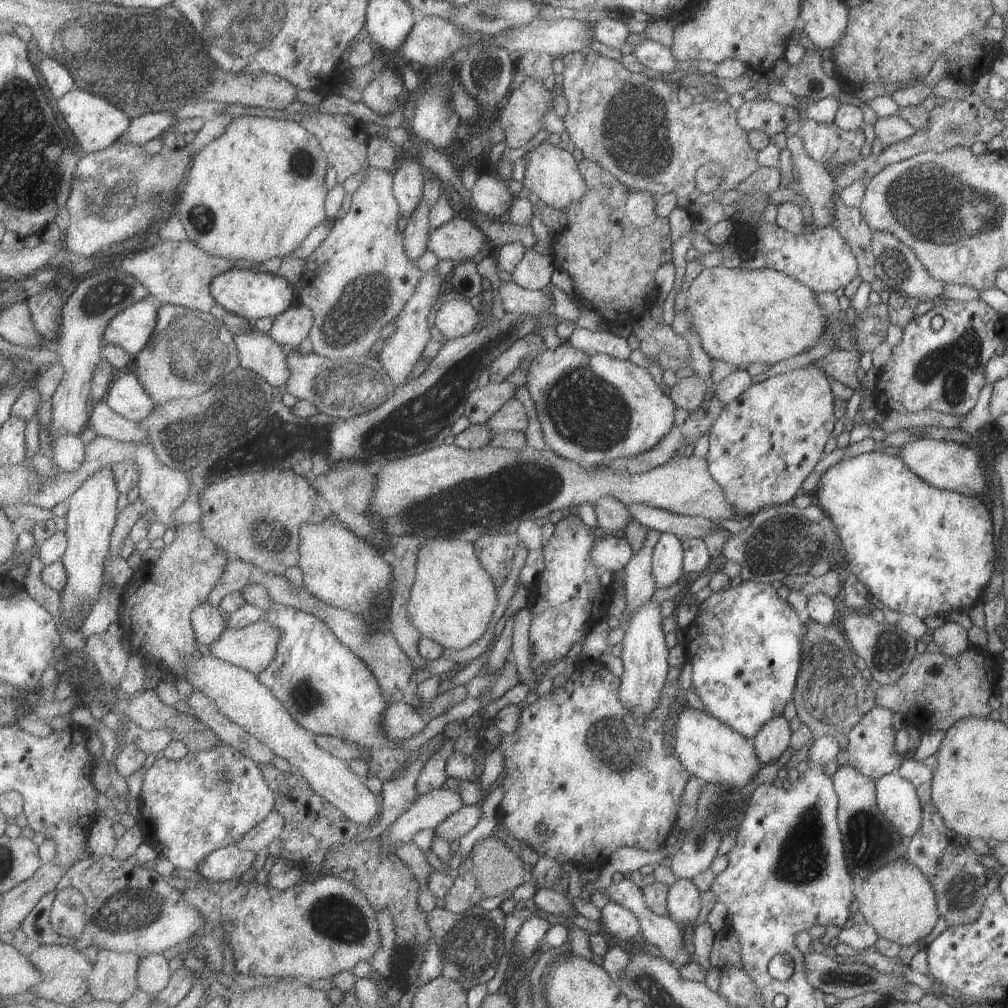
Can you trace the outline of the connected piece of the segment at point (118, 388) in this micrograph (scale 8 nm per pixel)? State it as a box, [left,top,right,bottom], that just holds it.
[105,372,160,423]

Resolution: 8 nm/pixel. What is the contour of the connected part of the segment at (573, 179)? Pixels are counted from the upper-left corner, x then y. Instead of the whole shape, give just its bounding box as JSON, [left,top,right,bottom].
[524,143,587,212]

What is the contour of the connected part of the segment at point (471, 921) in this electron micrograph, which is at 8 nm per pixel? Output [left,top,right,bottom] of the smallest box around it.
[429,906,508,991]

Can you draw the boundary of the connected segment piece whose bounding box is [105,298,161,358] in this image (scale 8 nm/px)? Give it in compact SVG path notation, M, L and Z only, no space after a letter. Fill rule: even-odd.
M146 298L122 312L110 324L105 335L105 344L118 344L136 358L150 345L160 318L160 308L150 298Z

